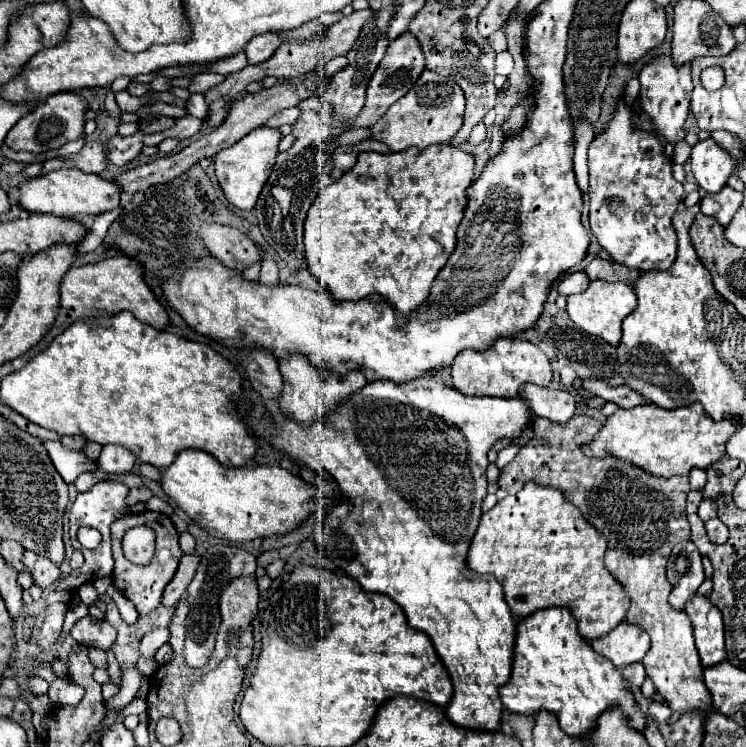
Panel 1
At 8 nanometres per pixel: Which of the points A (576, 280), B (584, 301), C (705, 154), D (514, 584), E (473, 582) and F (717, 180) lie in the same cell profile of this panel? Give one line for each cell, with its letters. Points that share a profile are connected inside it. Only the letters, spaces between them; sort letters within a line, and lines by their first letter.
A
B
C F
D
E

